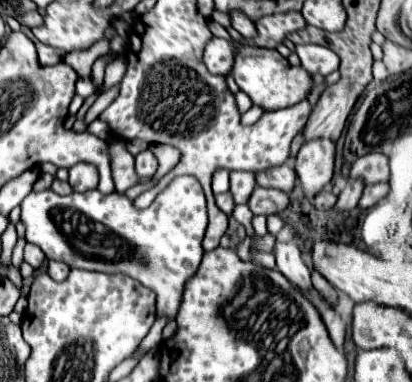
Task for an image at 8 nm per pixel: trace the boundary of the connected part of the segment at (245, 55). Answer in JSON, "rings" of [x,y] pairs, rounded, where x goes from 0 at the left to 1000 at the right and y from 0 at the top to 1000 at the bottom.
{"rings":[[[580,123],[570,170],[561,196],[570,202],[585,238],[595,238],[614,275],[629,275],[638,291],[672,291],[706,280],[750,254],[760,233],[760,202],[735,175],[706,175],[692,149],[682,149],[667,128],[619,128],[619,123]]]}

